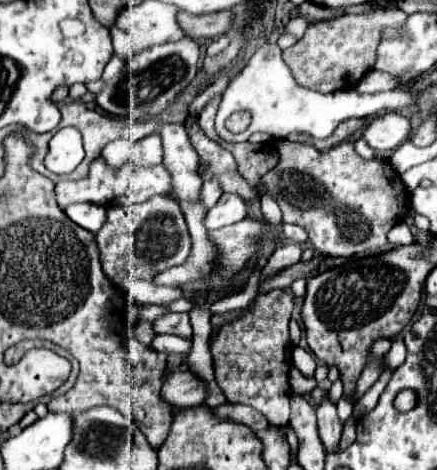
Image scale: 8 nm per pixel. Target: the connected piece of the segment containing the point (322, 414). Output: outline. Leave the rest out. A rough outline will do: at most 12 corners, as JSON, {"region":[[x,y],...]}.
{"region":[[326,395],[318,405],[318,433],[326,451],[336,451],[342,421]]}

